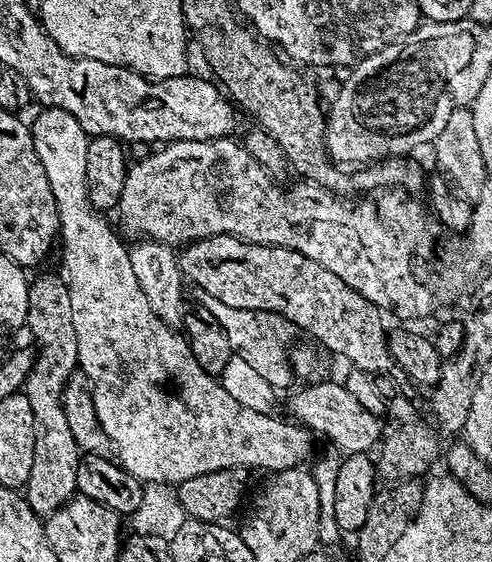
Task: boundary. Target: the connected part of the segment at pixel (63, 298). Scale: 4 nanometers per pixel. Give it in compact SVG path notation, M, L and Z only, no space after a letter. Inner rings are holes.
M46 272L30 280L26 328L34 335L32 344L36 349L34 365L24 385L26 397L32 405L32 418L36 418L36 458L32 458L32 474L24 495L30 509L45 518L67 504L78 492L76 470L80 449L62 405L68 378L78 368L78 351L76 326L72 326L72 298L61 275L53 276Z

